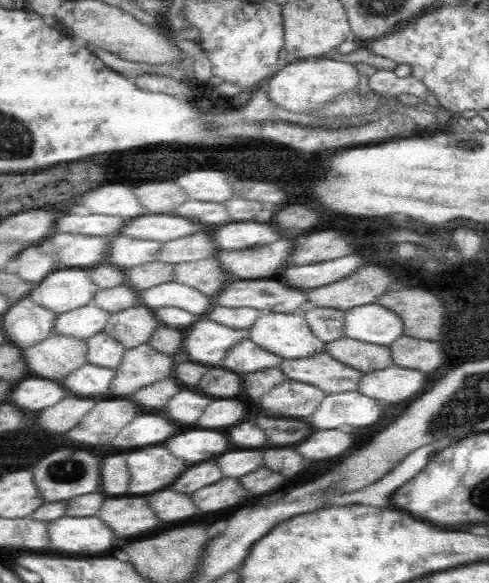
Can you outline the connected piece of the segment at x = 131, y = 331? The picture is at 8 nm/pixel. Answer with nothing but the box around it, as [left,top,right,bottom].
[100,304,160,349]

